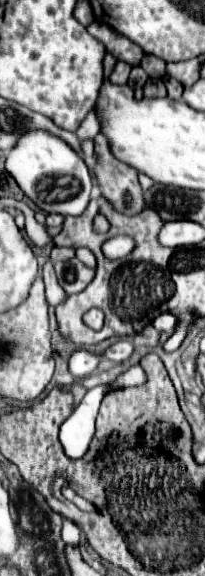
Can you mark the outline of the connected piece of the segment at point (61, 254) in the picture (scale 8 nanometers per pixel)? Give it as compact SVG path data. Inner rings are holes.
M54 246L50 253L52 262L70 260L74 258L74 248Z

